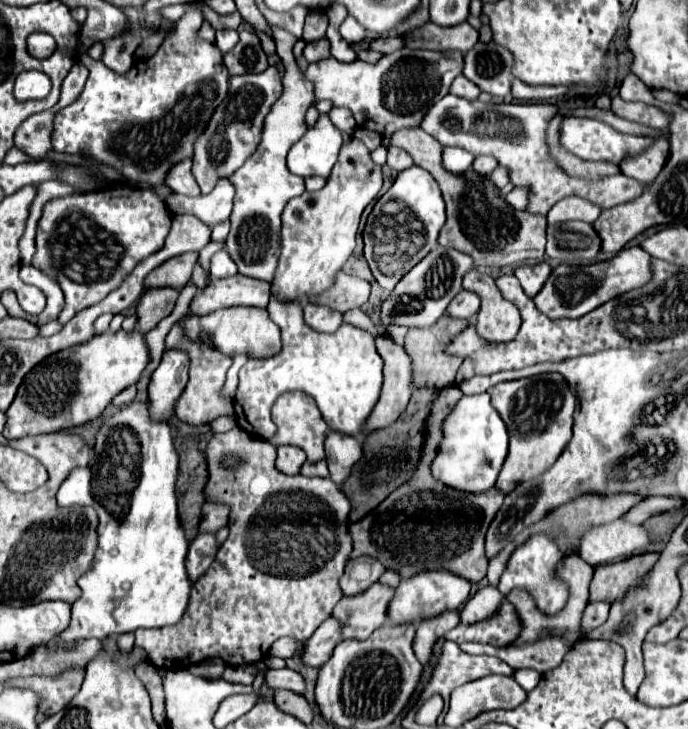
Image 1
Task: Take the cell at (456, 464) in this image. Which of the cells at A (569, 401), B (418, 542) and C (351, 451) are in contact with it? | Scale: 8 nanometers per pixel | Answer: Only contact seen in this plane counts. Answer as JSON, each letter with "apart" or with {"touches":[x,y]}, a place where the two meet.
{"A":{"touches":[507,432]},"B":{"touches":[436,456]},"C":"apart"}

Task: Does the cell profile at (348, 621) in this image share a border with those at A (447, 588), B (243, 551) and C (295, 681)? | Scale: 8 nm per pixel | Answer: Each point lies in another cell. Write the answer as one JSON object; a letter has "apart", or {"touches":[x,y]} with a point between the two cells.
{"A":{"touches":[388,605]},"B":{"touches":[336,604]},"C":"apart"}

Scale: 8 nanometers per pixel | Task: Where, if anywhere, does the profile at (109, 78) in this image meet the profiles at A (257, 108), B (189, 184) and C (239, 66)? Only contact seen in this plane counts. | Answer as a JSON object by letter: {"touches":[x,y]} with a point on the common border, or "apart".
{"A":{"touches":[211,117]},"B":{"touches":[173,167]},"C":{"touches":[225,66]}}

